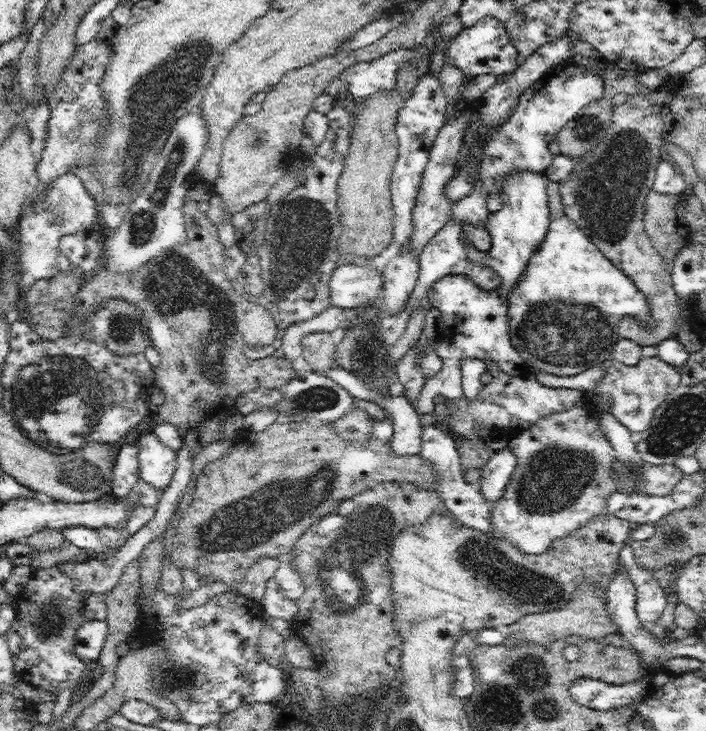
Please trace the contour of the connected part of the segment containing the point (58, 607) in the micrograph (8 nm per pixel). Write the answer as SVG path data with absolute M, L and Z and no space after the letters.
M60 567L41 568L31 575L33 577L26 583L24 590L21 590L14 599L16 618L6 632L18 682L58 693L79 681L78 687L88 685L92 681L93 674L87 672L85 661L75 654L75 643L77 642L76 630L80 630L84 622L89 620L84 615L84 602L89 594L76 593L74 581L68 575L64 575Z

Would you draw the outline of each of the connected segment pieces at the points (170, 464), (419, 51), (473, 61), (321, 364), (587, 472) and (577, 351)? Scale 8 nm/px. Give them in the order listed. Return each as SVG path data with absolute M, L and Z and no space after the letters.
M155 433L141 436L136 446L139 449L138 470L140 471L140 478L162 492L169 485L170 479L176 472L177 452L162 444Z
M422 44L394 50L370 62L354 63L338 77L348 87L349 96L362 100L380 90L394 90L400 63L410 61L417 65L425 51Z
M482 20L478 24L464 29L458 34L450 44L448 44L448 54L444 58L445 63L456 65L462 73L464 79L472 80L479 74L500 75L509 73L517 68L516 58L517 48L510 42L508 33L504 26L496 20Z
M314 332L304 335L301 339L301 354L305 361L310 364L312 370L317 373L327 373L330 368L337 366L336 359L336 344L330 335L330 332Z
M582 404L568 410L542 416L536 424L520 431L510 441L517 465L504 490L504 496L496 500L491 509L493 536L507 541L526 554L542 554L556 538L564 538L579 529L591 518L606 513L607 498L614 492L614 482L606 482L613 471L616 458L612 445L600 428L600 412L587 412Z
M549 181L547 196L551 220L548 234L540 248L530 257L515 289L509 292L509 335L514 348L522 357L523 364L529 367L531 374L542 371L558 376L574 376L583 370L601 365L610 358L610 352L619 339L619 322L622 317L632 315L642 322L645 328L651 328L651 307L632 279L614 266L584 232L578 229L573 219L565 214L560 184Z

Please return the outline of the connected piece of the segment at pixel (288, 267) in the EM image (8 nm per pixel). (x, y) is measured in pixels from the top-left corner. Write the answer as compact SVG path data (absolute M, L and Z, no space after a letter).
M334 99L334 106L330 112L328 112L327 117L329 120L329 129L326 133L325 139L321 142L320 146L310 154L309 157L309 165L303 171L304 182L302 186L294 188L288 196L284 199L280 200L278 204L272 204L270 208L270 213L268 213L267 224L266 224L266 232L264 236L264 244L260 246L257 250L257 254L259 257L259 264L261 265L261 274L262 278L264 278L265 289L263 293L261 293L260 297L254 297L252 294L247 294L243 292L243 288L239 286L239 282L236 281L236 276L231 276L231 284L234 286L235 290L241 293L242 298L246 298L248 301L252 302L252 304L260 305L262 308L266 308L275 318L277 324L277 334L276 338L269 345L247 345L245 349L245 355L248 358L257 359L257 358L266 358L266 356L274 355L278 349L281 348L281 344L283 342L284 330L288 328L288 324L292 324L292 322L302 322L304 320L308 320L308 318L316 317L318 314L322 315L328 308L331 308L331 294L330 287L328 287L328 282L330 282L330 274L332 274L334 268L337 267L337 261L339 259L338 252L336 252L336 248L338 248L338 238L340 238L341 234L341 222L340 222L340 211L338 211L338 182L340 176L342 175L345 158L348 154L350 148L350 121L351 114L342 106L343 99Z

